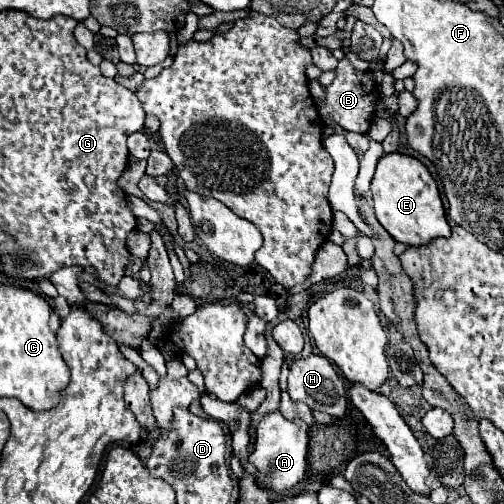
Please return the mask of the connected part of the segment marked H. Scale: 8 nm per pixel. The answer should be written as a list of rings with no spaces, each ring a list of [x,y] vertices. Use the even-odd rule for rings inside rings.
[[[310,355],[310,357],[296,357],[290,363],[290,375],[288,375],[288,395],[292,401],[304,401],[310,409],[330,413],[332,417],[342,417],[346,413],[346,389],[344,379],[336,373],[334,365],[322,357],[322,355]]]

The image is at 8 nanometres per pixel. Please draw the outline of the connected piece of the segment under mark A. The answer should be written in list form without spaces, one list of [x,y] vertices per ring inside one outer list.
[[[280,411],[266,413],[258,427],[256,427],[256,449],[248,457],[248,461],[258,469],[256,483],[276,495],[282,495],[284,491],[290,491],[294,485],[298,485],[306,475],[306,455],[308,455],[308,425],[302,419],[286,419],[280,415]]]

